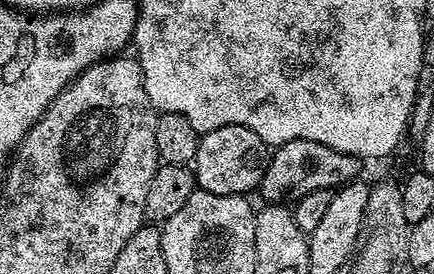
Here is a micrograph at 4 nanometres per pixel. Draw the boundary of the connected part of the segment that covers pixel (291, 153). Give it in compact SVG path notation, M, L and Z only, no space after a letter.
M291 140L270 153L259 194L265 197L266 203L289 204L307 196L307 192L336 191L348 182L358 181L362 177L361 166L363 166L362 159L347 152L337 152L335 148L327 148L327 144L319 144L315 140Z

